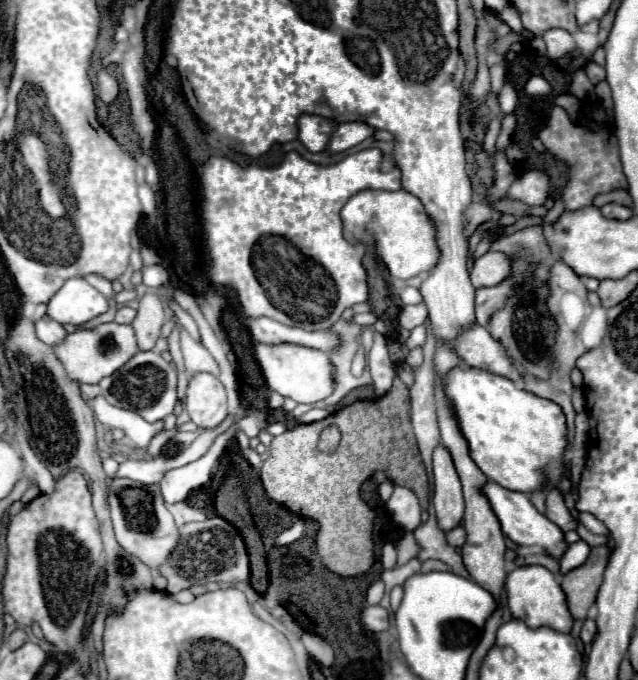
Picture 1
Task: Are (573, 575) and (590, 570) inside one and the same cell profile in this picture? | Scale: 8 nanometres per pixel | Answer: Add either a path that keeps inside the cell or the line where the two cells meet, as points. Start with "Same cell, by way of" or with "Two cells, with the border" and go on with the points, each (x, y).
Same cell, by way of (582, 574)

